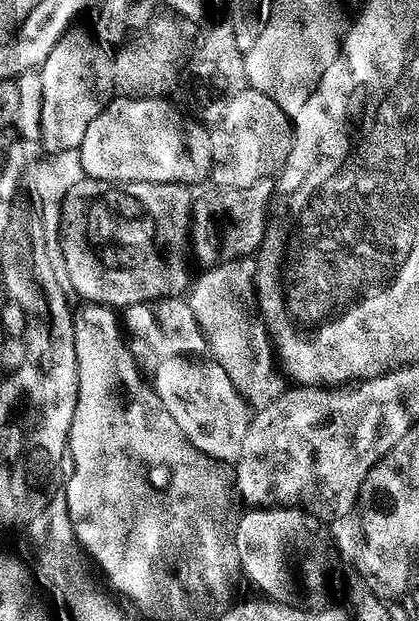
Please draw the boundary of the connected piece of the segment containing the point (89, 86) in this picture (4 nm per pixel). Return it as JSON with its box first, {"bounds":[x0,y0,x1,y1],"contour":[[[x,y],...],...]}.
{"bounds":[38,27,115,153],"contour":[[[76,27],[61,35],[38,69],[42,82],[40,144],[49,153],[79,149],[88,123],[108,106],[115,93],[113,55],[89,31]]]}

